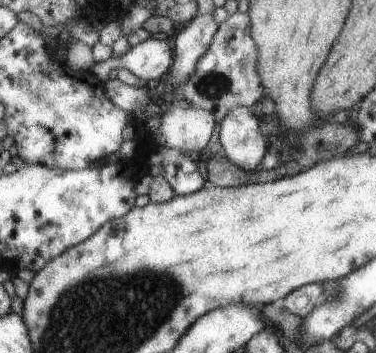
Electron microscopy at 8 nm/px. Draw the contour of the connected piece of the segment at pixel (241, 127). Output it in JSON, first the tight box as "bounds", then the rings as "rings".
{"bounds":[217,107,267,175],"rings":[[[232,107],[217,125],[218,149],[238,168],[257,175],[267,145],[253,113],[247,107]]]}

